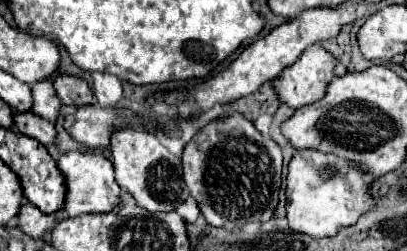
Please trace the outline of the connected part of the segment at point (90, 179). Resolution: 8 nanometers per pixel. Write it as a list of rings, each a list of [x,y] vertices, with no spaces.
[[[69,151],[63,153],[57,161],[63,177],[65,177],[65,205],[63,211],[69,217],[77,217],[83,213],[105,213],[111,211],[111,207],[115,207],[119,203],[119,195],[121,195],[121,187],[115,181],[113,175],[113,163],[99,153],[85,153],[85,151]]]

